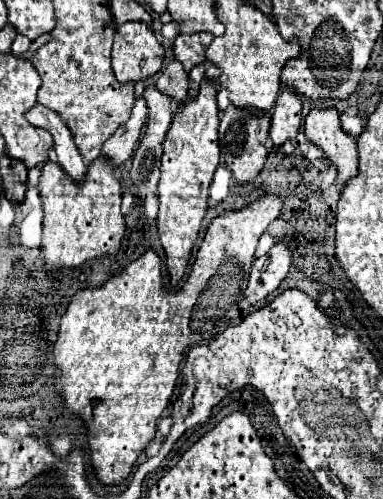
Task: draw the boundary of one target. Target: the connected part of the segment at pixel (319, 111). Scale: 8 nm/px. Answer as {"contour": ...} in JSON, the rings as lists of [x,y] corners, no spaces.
{"contour":[[[313,107],[305,117],[305,135],[337,165],[337,185],[343,187],[357,173],[357,139],[341,127],[339,111],[335,107]]]}

